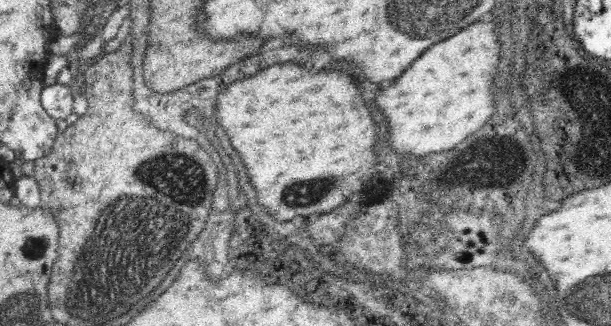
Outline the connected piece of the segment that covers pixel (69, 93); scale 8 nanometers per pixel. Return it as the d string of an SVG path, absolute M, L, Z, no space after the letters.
M55 83L42 90L40 96L42 105L53 116L53 119L71 119L73 117L75 88L73 83Z

